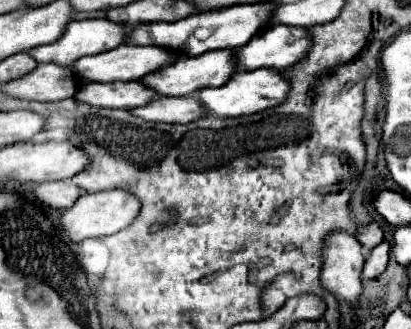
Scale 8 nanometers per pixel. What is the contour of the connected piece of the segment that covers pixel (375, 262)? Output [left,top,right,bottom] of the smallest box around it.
[363,240,391,280]

